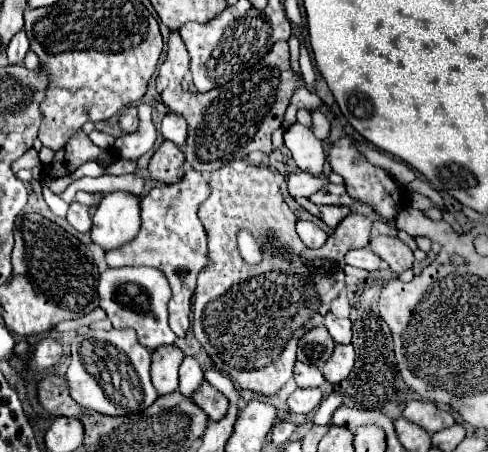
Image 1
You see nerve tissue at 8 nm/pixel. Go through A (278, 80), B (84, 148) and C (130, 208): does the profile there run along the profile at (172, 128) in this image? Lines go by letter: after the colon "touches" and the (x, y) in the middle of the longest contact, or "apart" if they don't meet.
A: touches (186, 125)
B: apart
C: apart

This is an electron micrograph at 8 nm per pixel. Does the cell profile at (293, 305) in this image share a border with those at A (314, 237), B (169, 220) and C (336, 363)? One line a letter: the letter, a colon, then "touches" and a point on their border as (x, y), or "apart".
A: touches (303, 241)
B: touches (207, 250)
C: apart

